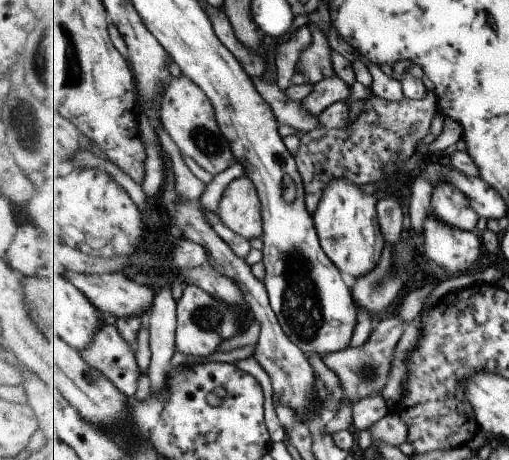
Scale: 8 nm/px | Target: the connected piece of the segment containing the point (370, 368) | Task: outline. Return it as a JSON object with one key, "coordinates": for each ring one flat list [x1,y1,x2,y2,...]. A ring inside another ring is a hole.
{"coordinates":[[398,315,389,316,375,324,373,333,365,345,356,348,349,346,346,350,320,355,327,369,338,377,343,391,338,411,326,423,326,429,331,435,354,428,353,408,358,401,382,395,390,378,397,344,404,334,405,327,401,325,401,322]]}

